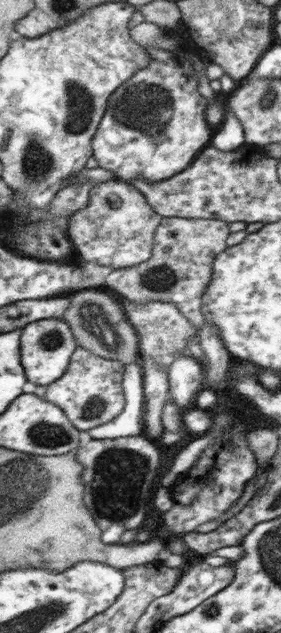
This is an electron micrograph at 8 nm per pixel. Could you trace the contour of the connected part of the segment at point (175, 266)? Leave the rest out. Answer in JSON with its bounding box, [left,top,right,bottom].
[104,218,229,326]

